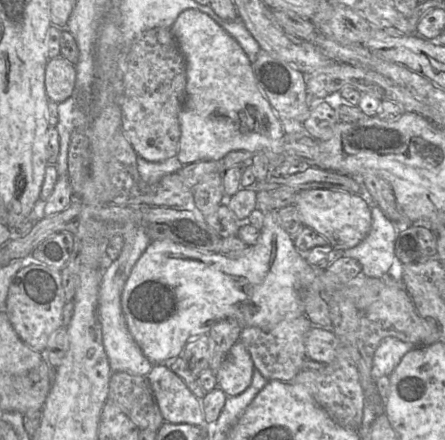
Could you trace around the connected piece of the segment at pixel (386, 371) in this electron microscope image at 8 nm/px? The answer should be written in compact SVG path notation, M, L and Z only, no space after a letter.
M395 337L384 338L374 353L372 379L377 381L382 376L390 376L403 356L414 348L412 343L403 342Z

